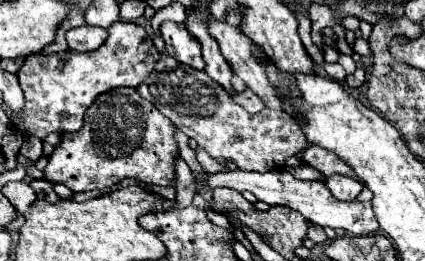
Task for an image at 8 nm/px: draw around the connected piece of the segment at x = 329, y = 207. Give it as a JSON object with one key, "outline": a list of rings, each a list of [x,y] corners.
{"outline":[[[224,170],[218,174],[208,174],[208,184],[210,188],[216,186],[228,186],[234,188],[238,192],[252,192],[260,202],[266,202],[268,206],[286,206],[290,210],[300,212],[304,218],[308,218],[308,222],[314,222],[318,226],[330,226],[330,228],[342,228],[354,236],[372,236],[378,232],[376,226],[376,216],[372,212],[372,204],[370,202],[340,202],[336,198],[332,198],[332,192],[318,180],[314,182],[302,182],[296,180],[288,170],[270,170],[270,172],[246,172],[246,170]]]}

